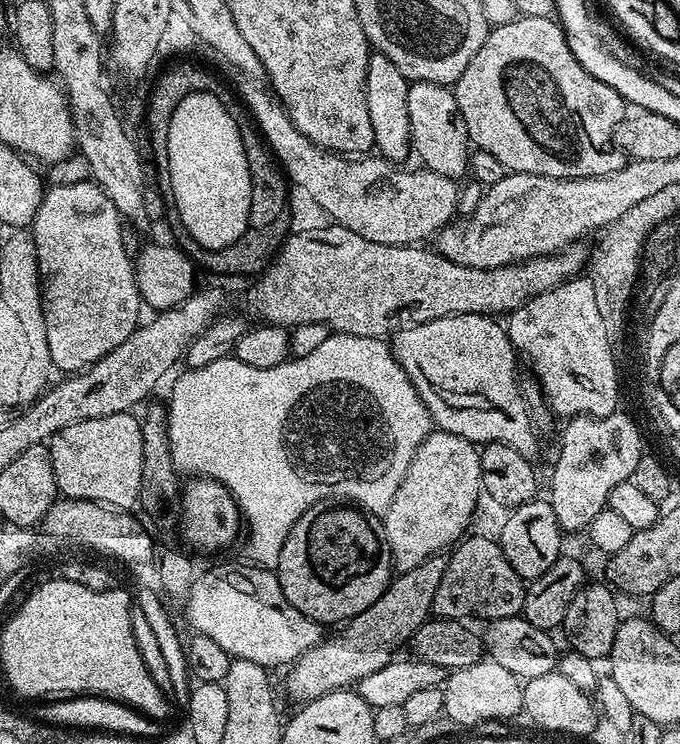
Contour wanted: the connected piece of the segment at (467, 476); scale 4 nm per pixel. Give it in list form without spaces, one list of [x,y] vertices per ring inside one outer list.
[[[432,431],[422,446],[418,446],[406,478],[402,478],[398,494],[394,494],[394,502],[390,502],[382,516],[393,569],[397,573],[414,570],[426,558],[451,549],[469,531],[468,523],[479,500],[482,500],[482,485],[477,445],[449,432]]]

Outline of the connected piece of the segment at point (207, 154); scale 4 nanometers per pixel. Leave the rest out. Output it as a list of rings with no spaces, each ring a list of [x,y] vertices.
[[[193,92],[178,102],[176,113],[168,123],[168,169],[176,199],[174,215],[186,231],[192,233],[201,249],[221,250],[248,229],[248,163],[240,146],[240,131],[233,113],[219,95]]]

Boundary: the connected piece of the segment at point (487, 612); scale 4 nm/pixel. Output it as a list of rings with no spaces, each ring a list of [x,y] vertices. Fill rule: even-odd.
[[[465,535],[451,549],[442,582],[438,582],[438,594],[434,594],[432,616],[461,622],[467,621],[467,616],[481,616],[484,622],[520,616],[525,581],[520,579],[514,566],[506,562],[506,554],[502,554],[499,539],[472,535]]]

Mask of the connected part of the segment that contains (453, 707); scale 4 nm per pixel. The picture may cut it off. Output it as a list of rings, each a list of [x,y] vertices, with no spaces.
[[[489,658],[474,662],[474,666],[462,666],[462,670],[448,672],[442,687],[444,690],[444,716],[447,717],[449,721],[452,719],[454,723],[458,724],[456,726],[464,726],[460,724],[484,724],[487,720],[508,720],[511,716],[516,715],[519,717],[524,707],[524,684],[522,683],[522,680],[512,674],[509,670],[506,670],[505,667],[498,665],[498,663]]]

